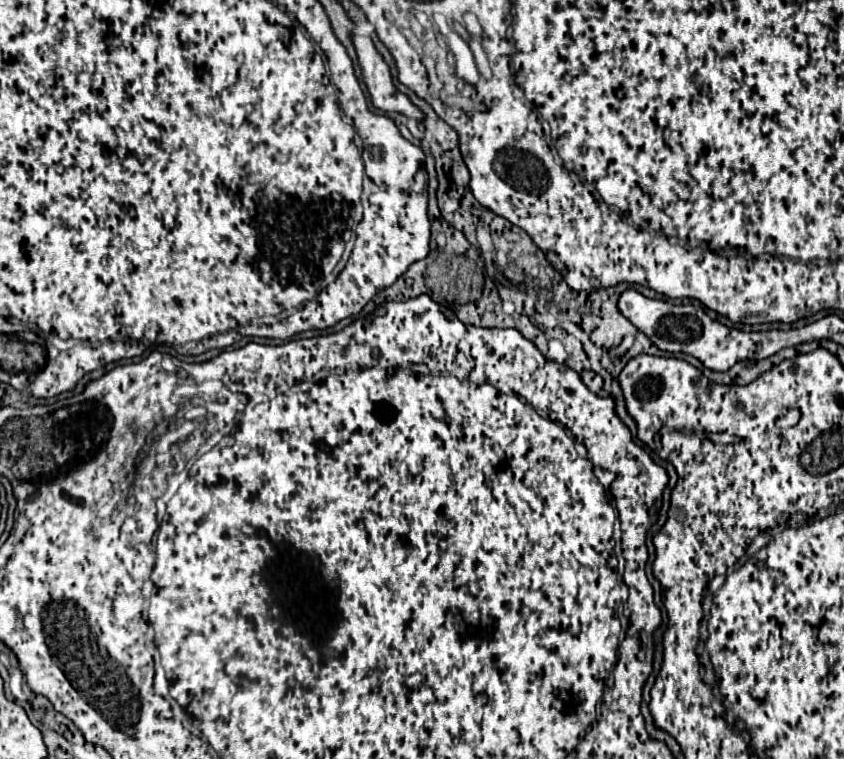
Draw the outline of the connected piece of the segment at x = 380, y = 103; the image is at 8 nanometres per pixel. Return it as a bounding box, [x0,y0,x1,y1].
[353,35,425,121]

